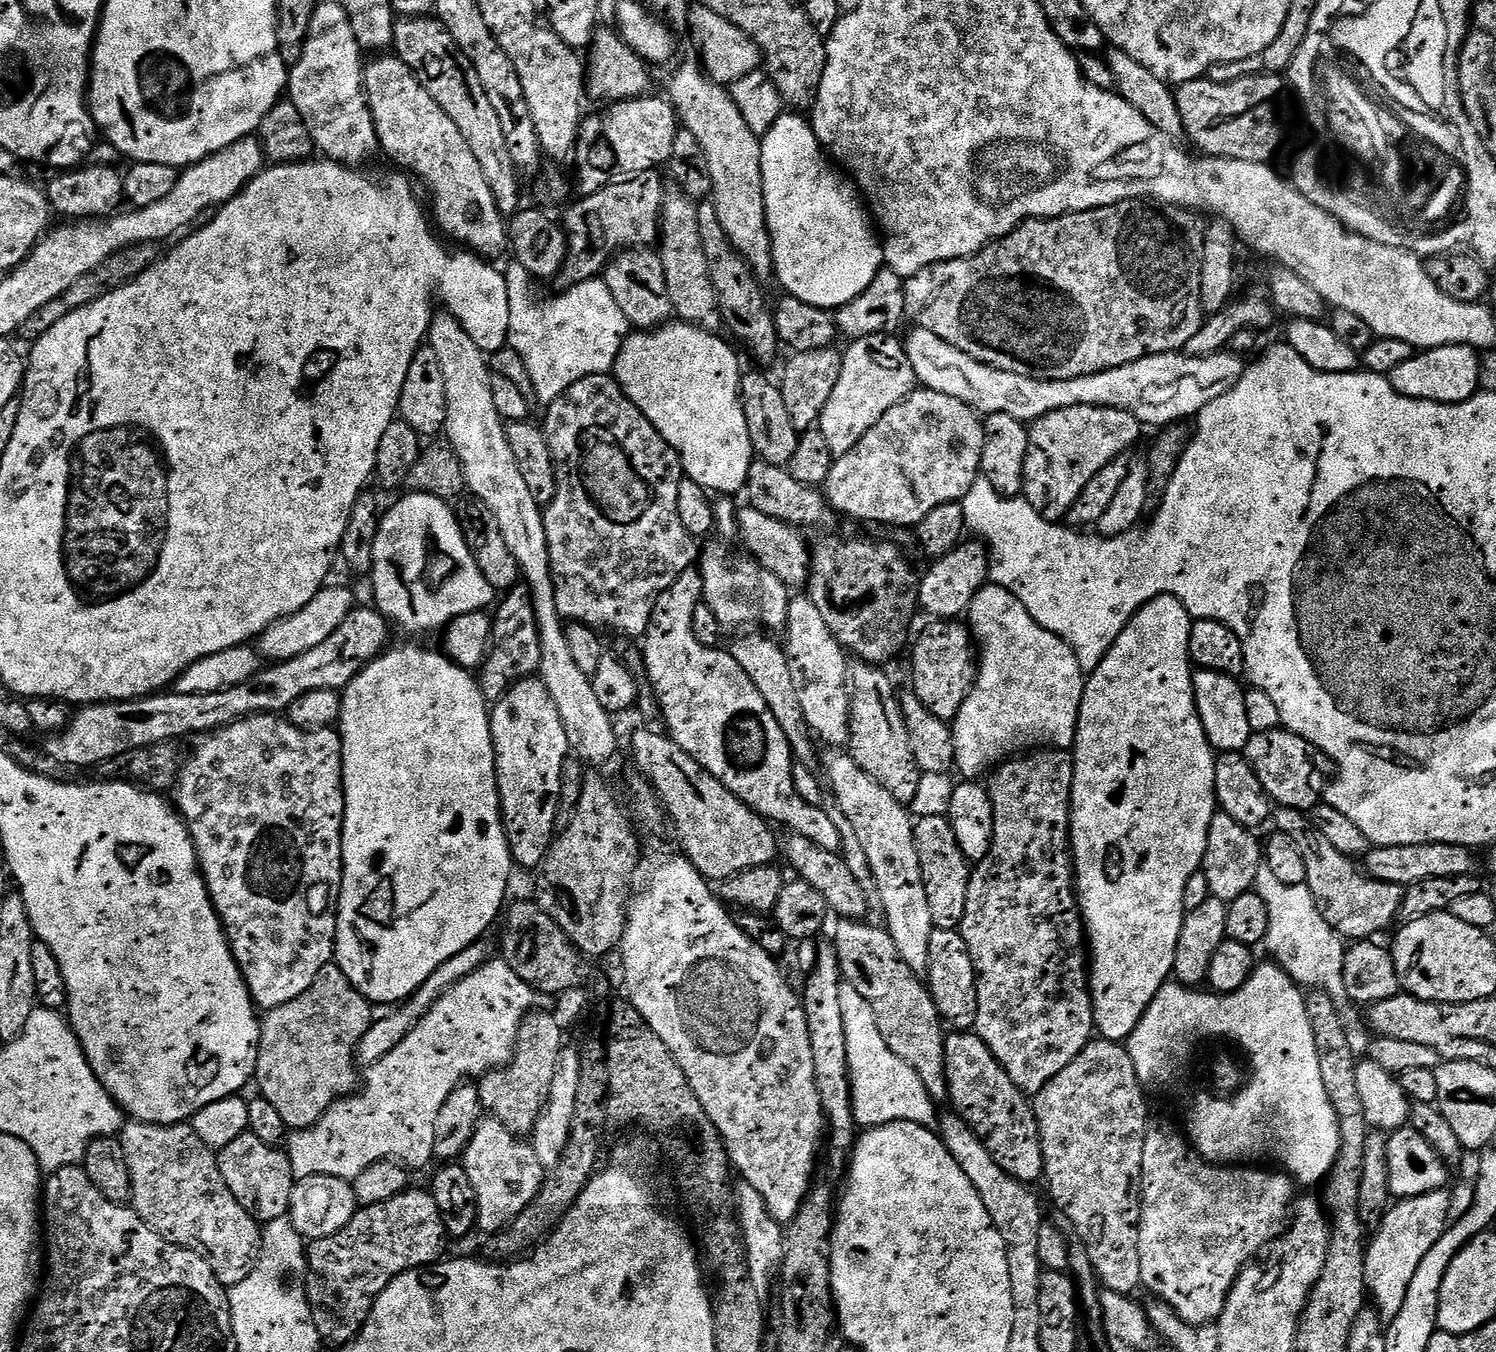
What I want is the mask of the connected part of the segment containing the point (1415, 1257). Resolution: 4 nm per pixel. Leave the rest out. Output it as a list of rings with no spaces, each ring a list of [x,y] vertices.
[[[1440,1189],[1393,1203],[1380,1226],[1375,1229],[1376,1237],[1373,1240],[1371,1237],[1364,1254],[1364,1279],[1371,1299],[1372,1296],[1376,1299],[1374,1304],[1381,1320],[1390,1322],[1402,1310],[1402,1302],[1406,1302],[1406,1290],[1410,1290],[1410,1282],[1422,1258],[1430,1254],[1431,1248],[1450,1226],[1454,1216],[1451,1198],[1447,1189]]]

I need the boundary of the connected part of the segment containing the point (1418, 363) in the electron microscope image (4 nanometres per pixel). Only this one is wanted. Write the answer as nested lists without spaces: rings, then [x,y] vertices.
[[[1450,344],[1413,355],[1400,364],[1388,377],[1396,392],[1415,400],[1436,401],[1439,404],[1461,404],[1477,395],[1479,351],[1465,344]]]

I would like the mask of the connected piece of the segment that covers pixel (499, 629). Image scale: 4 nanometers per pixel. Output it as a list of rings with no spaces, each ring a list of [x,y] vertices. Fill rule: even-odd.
[[[519,591],[503,597],[500,609],[492,616],[492,643],[488,656],[478,669],[480,692],[485,700],[495,702],[520,680],[535,677],[540,671],[540,627],[536,612],[527,599],[520,600]]]

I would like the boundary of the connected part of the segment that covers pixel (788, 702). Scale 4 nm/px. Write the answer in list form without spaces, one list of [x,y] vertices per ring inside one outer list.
[[[760,630],[749,632],[752,632],[749,636],[740,636],[730,645],[732,657],[738,662],[738,666],[742,666],[742,670],[746,670],[746,678],[750,678],[754,686],[758,686],[758,694],[766,698],[766,706],[770,706],[770,714],[774,714],[778,726],[782,726],[782,734],[786,734],[790,742],[795,763],[815,769],[818,764],[817,741],[810,735],[808,723],[802,714],[802,706],[798,702],[798,690],[794,690],[792,667],[788,664],[788,655],[784,653],[783,643],[775,644],[770,637],[763,636],[768,634]]]

